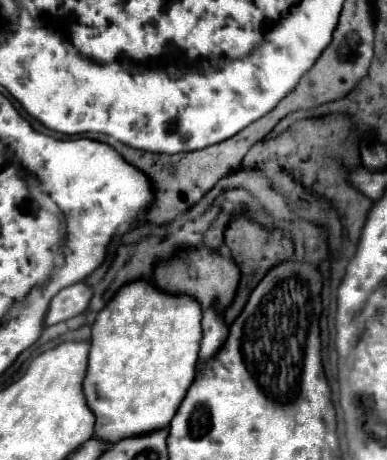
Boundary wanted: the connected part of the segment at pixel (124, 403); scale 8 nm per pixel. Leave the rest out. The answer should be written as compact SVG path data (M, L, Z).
M145 279L129 281L117 289L93 323L89 367L83 381L87 405L97 417L93 437L115 443L119 439L151 433L169 425L179 409L179 401L195 379L195 365L201 347L201 313L203 309L197 299L165 293Z

